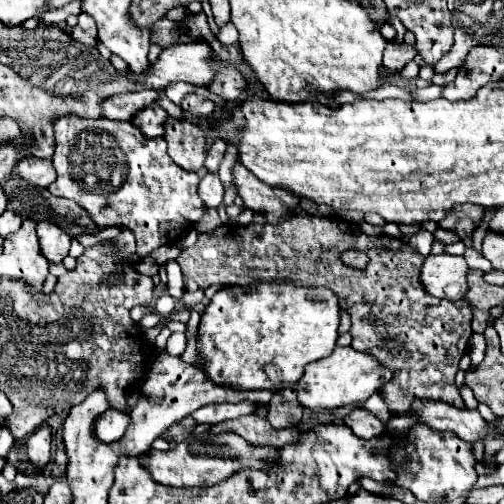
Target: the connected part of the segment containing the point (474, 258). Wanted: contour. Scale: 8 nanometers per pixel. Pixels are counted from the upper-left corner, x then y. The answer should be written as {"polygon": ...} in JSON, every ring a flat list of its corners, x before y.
{"polygon":[[465,252,465,260,469,264,469,268,477,268,481,272,491,272,493,266,487,262,487,258,481,252]]}

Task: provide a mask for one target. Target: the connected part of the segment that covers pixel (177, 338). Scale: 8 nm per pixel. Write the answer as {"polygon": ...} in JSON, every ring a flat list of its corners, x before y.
{"polygon":[[174,332,166,343,166,351,172,356,180,357,187,346,187,337,185,333]]}

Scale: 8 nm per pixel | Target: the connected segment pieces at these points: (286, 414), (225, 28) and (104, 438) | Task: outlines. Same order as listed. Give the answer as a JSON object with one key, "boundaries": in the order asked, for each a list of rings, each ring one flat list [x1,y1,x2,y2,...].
{"boundaries":[[[283,388,281,392,275,392,269,402,269,414,267,420,273,428,293,428,301,420,303,408,297,404,297,396,293,388]],[[229,20,229,22,225,22,225,24,219,28,217,40,219,40,221,44,225,44,225,46,231,46,231,44,237,44,237,36,239,36,239,32,237,32,237,28,233,26,233,22]],[[109,408,105,410,93,424,93,434,97,436,97,440,101,442,115,442,119,440,127,426,129,426,129,420,131,420,131,412,125,410,115,410,115,408]]]}

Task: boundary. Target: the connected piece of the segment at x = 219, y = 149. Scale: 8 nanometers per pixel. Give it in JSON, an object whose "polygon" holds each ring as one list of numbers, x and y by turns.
{"polygon":[[215,140,215,142,209,146,209,150,207,150,205,168,207,168,209,172,217,172,223,156,225,156,225,142,223,142,223,140]]}

